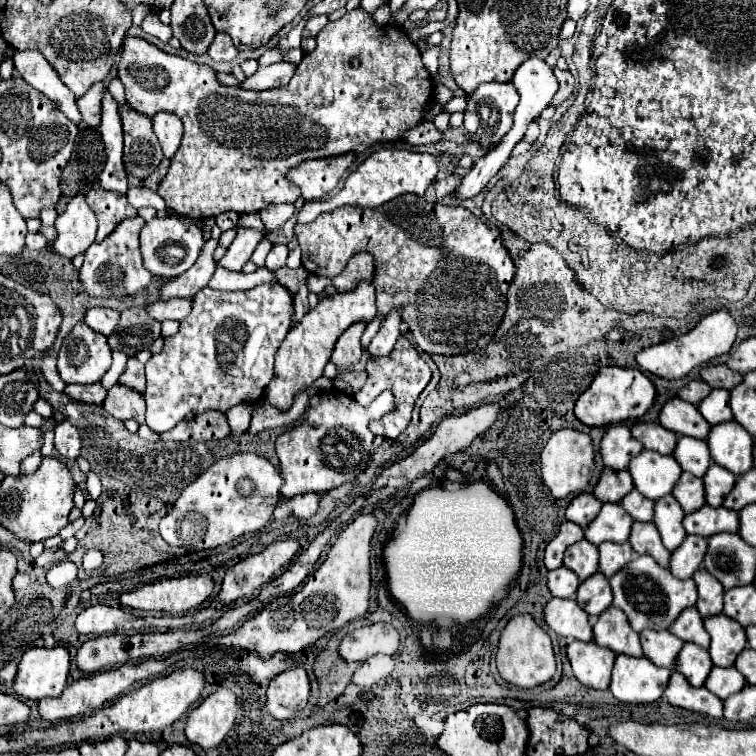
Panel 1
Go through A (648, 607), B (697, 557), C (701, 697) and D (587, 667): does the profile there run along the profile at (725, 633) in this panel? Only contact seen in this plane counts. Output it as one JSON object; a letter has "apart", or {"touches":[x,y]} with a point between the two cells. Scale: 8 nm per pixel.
{"A":"apart","B":"apart","C":"apart","D":"apart"}

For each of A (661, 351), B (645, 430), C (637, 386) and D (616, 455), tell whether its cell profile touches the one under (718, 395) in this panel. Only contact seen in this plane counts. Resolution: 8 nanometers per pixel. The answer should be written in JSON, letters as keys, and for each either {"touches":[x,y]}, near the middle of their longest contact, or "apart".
{"A":"apart","B":"apart","C":"apart","D":"apart"}

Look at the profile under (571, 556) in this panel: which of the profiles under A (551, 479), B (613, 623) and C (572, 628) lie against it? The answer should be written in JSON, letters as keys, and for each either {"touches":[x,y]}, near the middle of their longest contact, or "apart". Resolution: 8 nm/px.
{"A":"apart","B":"apart","C":"apart"}

